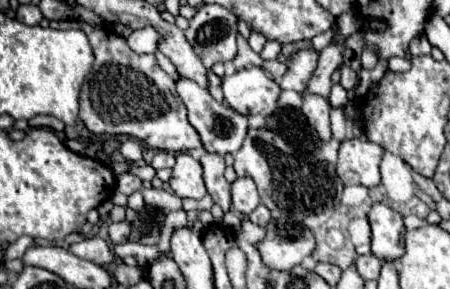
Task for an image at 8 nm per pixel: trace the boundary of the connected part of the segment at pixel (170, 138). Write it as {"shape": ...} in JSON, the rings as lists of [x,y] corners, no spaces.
{"shape":[[[55,20],[49,24],[57,30],[83,30],[95,52],[95,62],[83,82],[79,96],[79,118],[93,134],[127,134],[143,140],[149,148],[167,152],[189,152],[201,148],[199,134],[191,128],[183,102],[177,96],[175,80],[159,68],[155,56],[137,54],[127,46],[123,36],[105,28],[93,28],[81,20]]]}

